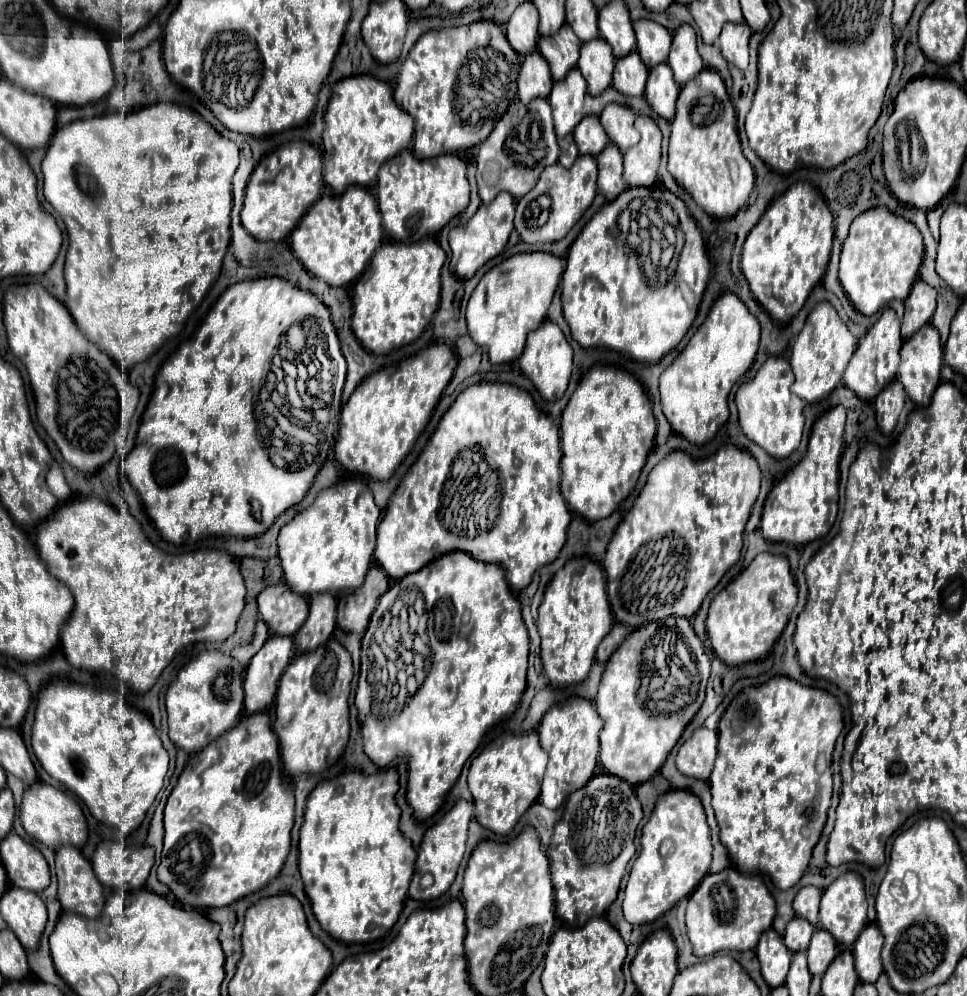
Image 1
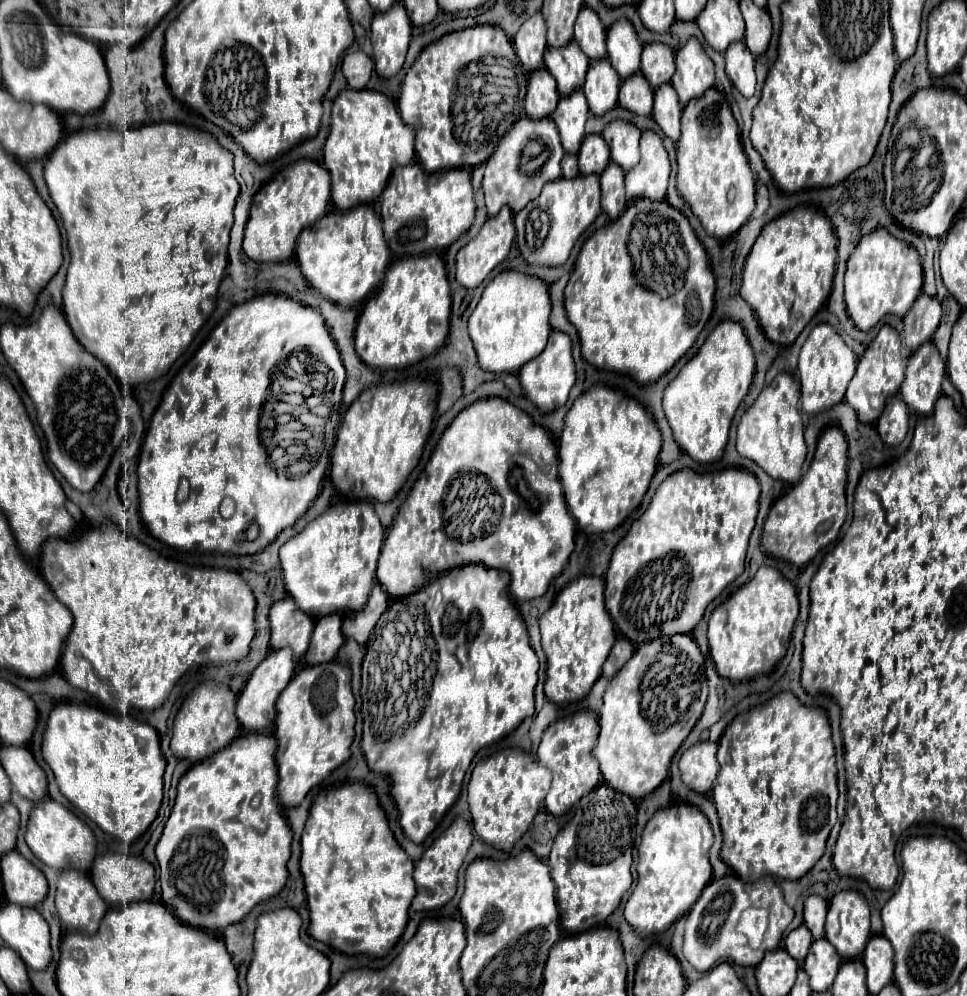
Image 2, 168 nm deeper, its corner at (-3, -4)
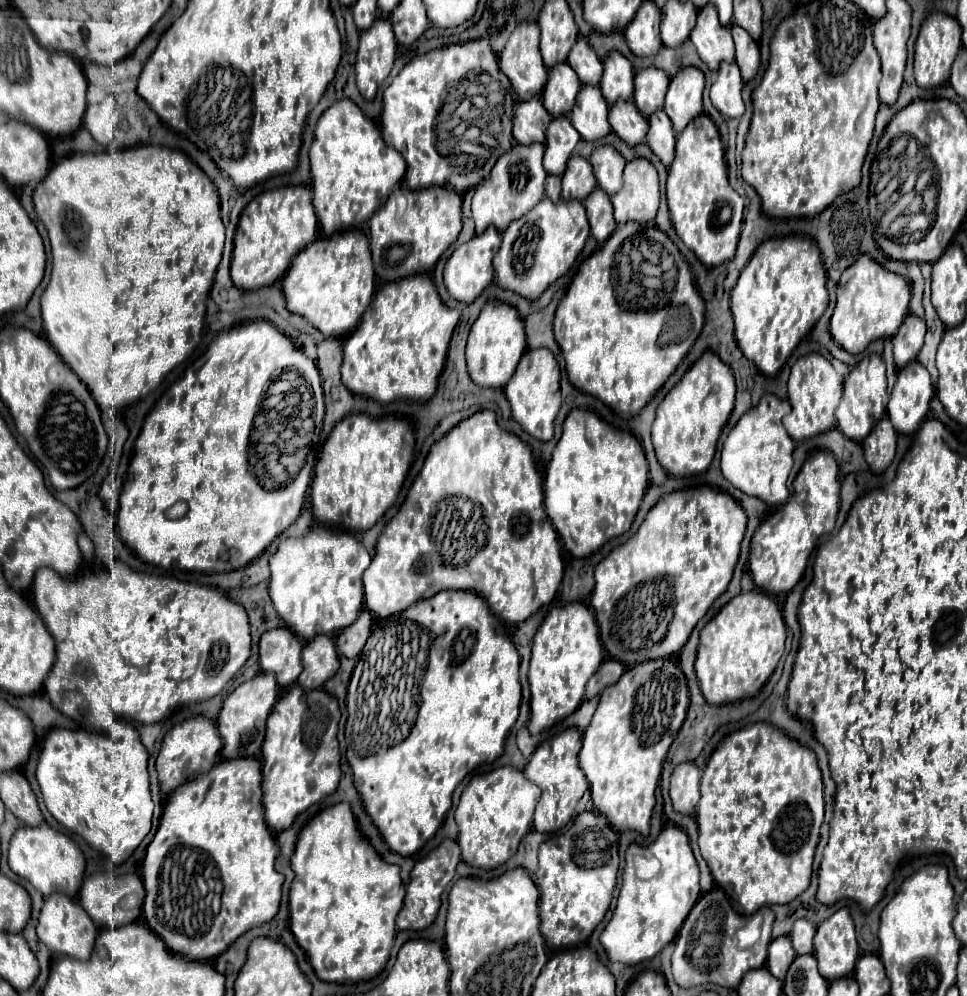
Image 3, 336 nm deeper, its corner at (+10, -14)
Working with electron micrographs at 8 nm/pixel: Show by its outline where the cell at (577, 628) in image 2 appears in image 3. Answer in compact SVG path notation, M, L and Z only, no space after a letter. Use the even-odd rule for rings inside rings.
M572 602L566 606L554 606L542 626L538 628L532 642L532 660L528 668L530 682L530 734L540 734L552 724L570 716L584 698L586 682L602 664L602 644L598 636L598 626L582 602Z

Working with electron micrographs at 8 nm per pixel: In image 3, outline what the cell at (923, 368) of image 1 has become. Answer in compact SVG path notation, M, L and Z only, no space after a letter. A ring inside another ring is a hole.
M910 362L898 372L896 386L888 400L886 412L898 434L914 434L924 422L934 386L928 370L920 362Z

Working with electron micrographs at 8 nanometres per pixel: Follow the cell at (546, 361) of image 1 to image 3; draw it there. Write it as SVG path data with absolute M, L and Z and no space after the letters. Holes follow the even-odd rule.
M546 348L528 350L522 356L522 360L518 362L514 376L508 380L504 394L510 402L512 418L522 426L522 430L540 442L550 442L554 436L554 422L556 422L558 410L562 406L560 368L558 368L552 352Z

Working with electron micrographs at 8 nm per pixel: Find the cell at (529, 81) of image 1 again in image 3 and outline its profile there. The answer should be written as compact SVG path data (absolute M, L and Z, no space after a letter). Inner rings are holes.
M536 96L528 102L520 102L514 112L514 138L518 144L530 146L534 142L544 144L544 130L552 116L544 110L542 100Z

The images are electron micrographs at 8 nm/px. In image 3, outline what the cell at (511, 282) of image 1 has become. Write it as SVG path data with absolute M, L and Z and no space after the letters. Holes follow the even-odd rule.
M488 302L474 322L468 346L466 346L466 362L470 378L484 388L504 388L508 378L514 374L516 364L526 352L526 334L524 334L524 322L520 320L516 308Z

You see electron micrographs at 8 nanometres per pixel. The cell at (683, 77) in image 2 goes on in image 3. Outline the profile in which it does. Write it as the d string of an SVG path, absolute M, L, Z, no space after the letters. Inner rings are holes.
M684 68L670 80L664 112L674 124L674 134L680 134L688 122L702 114L704 74L698 68Z

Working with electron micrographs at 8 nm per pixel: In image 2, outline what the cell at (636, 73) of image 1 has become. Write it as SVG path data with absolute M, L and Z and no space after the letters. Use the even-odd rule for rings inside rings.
M635 72L635 76L629 76L629 80L621 82L619 106L641 116L651 114L653 88L649 88L649 82L645 80L645 76L641 76L641 72Z

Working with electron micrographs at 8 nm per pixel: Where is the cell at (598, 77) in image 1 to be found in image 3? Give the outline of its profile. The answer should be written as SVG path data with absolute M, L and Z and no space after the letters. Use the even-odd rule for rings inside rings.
M582 86L570 122L586 142L596 142L610 132L608 102L598 86Z

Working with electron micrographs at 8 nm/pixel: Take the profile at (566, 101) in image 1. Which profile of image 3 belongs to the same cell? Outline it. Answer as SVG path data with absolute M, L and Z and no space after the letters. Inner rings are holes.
M552 118L546 130L546 152L544 152L544 168L548 174L564 174L568 158L572 156L574 146L580 142L580 134L572 126L572 122L562 118Z

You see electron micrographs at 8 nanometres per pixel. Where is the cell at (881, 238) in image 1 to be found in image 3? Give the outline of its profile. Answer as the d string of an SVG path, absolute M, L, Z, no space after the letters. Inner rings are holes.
M864 254L848 270L844 270L838 282L838 302L830 318L832 338L850 354L860 354L870 342L892 338L896 334L900 322L908 316L908 302L910 284L902 276L888 272L868 254Z

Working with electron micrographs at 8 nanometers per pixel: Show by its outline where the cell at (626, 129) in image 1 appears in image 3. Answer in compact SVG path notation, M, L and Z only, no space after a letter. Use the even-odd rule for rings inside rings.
M600 146L592 154L590 164L594 168L598 188L602 188L608 196L616 194L622 188L622 170L626 162L612 146Z

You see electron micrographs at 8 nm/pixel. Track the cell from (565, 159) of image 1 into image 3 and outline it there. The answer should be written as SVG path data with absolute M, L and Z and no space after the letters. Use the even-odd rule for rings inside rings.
M552 174L546 178L544 196L550 198L552 202L558 202L558 200L560 200L560 180L562 180L560 176L552 176Z

